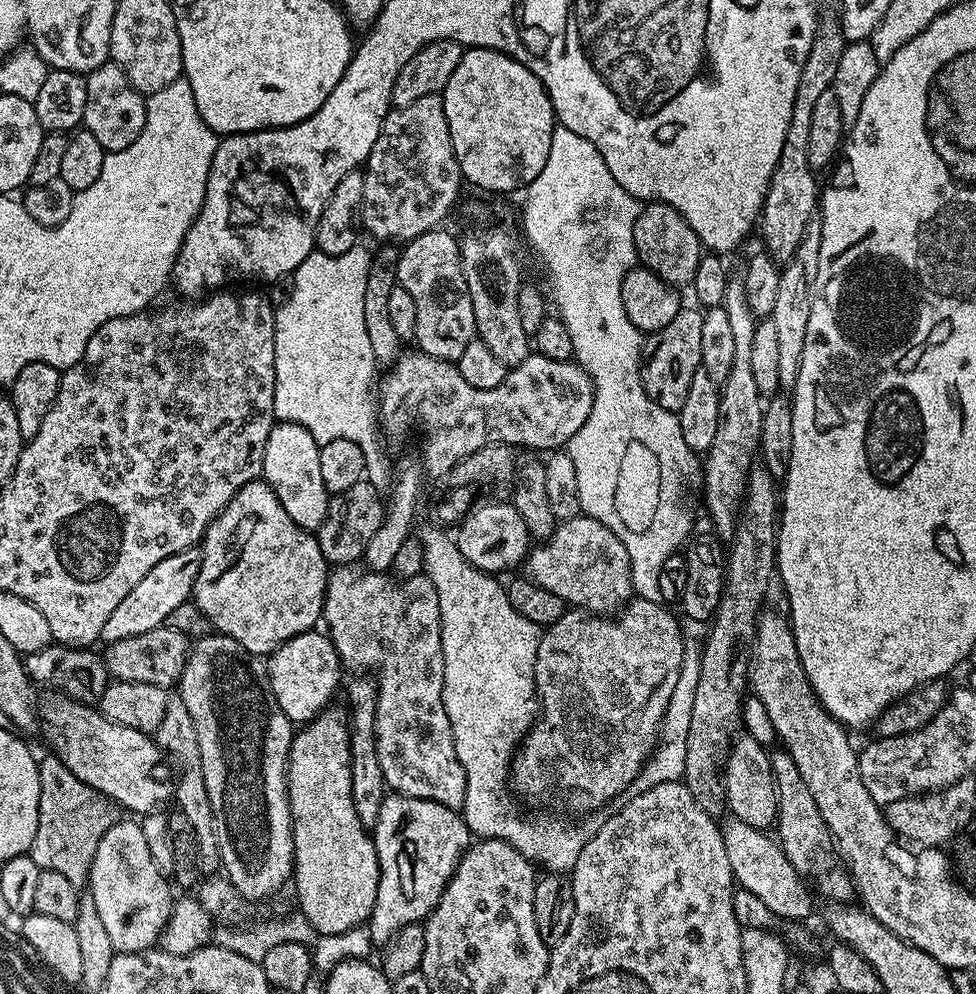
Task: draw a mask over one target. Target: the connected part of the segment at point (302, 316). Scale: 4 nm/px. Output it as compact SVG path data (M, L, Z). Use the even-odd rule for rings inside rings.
M363 246L351 248L346 250L346 254L337 256L314 250L292 273L294 292L285 305L275 309L274 410L277 421L294 422L310 430L319 445L335 442L338 438L358 442L364 459L364 475L368 483L384 494L392 486L394 462L392 464L388 458L389 445L380 430L378 396L374 391L378 365L370 346L370 334L366 334L366 282L370 278L373 259L373 253L368 253Z

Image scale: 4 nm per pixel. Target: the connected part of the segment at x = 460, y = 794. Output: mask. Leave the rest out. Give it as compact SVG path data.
M340 566L335 569L329 575L328 589L324 595L324 614L322 617L323 623L328 623L326 627L327 635L330 637L332 645L336 647L336 652L340 656L340 663L345 669L348 668L380 668L380 676L378 675L378 693L376 695L376 753L378 754L378 760L382 766L384 774L384 783L393 793L402 796L413 796L414 798L422 798L423 800L429 800L430 802L438 802L442 806L447 808L455 808L457 810L463 809L467 796L467 780L466 770L462 770L462 762L458 762L458 754L454 750L454 734L450 730L450 718L446 714L446 706L442 706L442 682L444 681L444 659L442 658L442 634L440 633L440 611L438 610L438 590L434 590L434 582L430 582L430 578L426 575L415 576L414 578L406 578L401 580L399 578L393 578L391 575L382 572L373 572L371 570L364 570L361 576L356 576L352 580L353 569L348 566Z

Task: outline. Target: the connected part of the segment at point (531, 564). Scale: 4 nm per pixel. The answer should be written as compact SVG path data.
M592 516L561 520L548 540L537 543L526 557L527 579L554 590L565 605L589 614L616 614L633 599L630 554L620 539Z

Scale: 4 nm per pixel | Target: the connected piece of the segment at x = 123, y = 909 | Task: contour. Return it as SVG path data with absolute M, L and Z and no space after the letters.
M121 818L98 842L87 887L94 896L98 915L110 933L117 952L147 952L159 941L174 903L173 885L156 865L146 834L132 818Z

